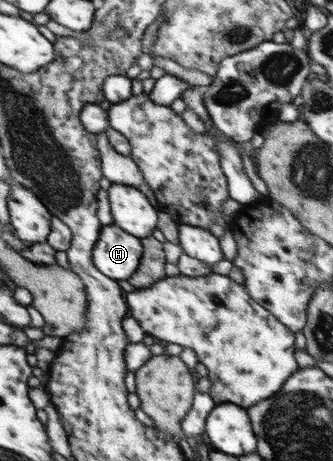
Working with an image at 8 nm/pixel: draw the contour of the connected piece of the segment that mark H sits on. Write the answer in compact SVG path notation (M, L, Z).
M104 225L94 250L97 268L115 280L130 280L144 255L142 239L120 226Z

